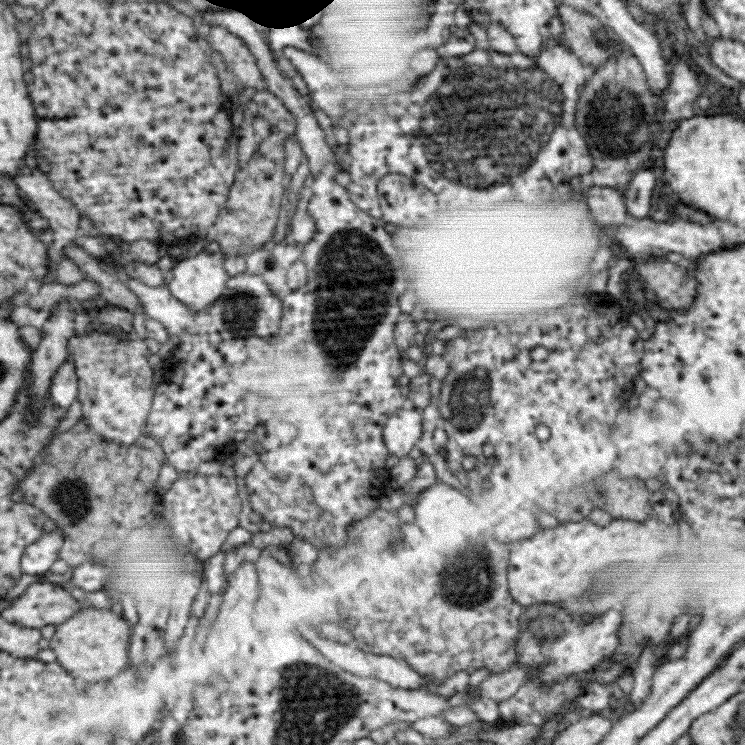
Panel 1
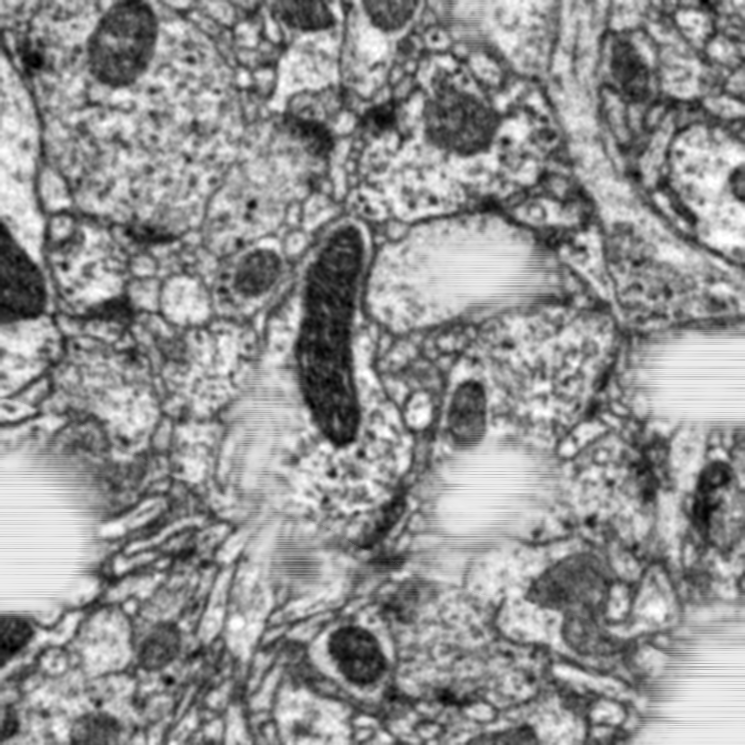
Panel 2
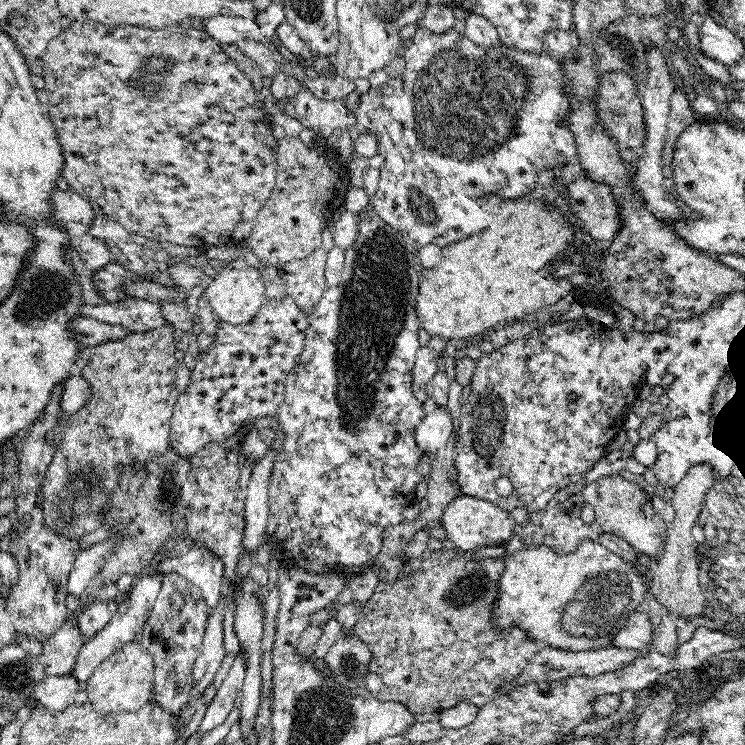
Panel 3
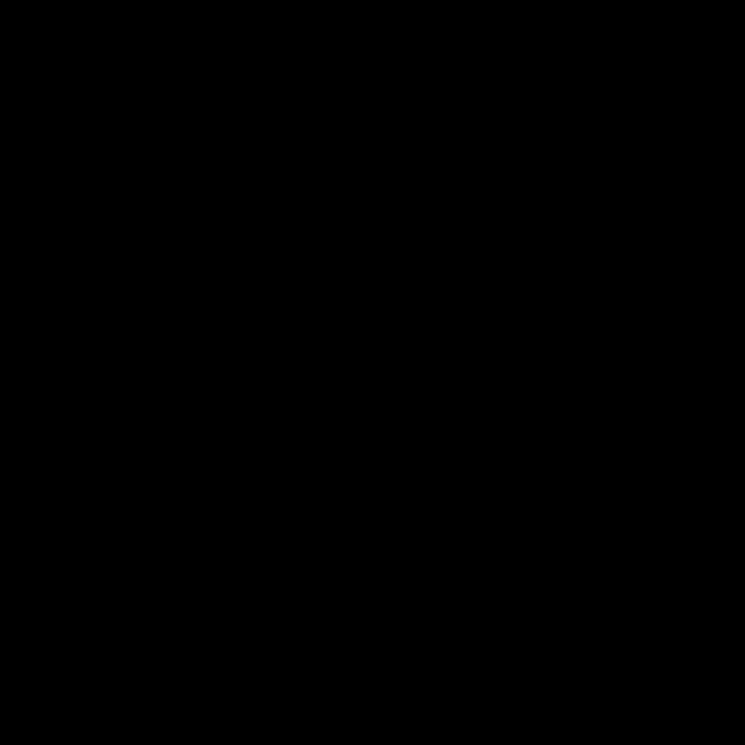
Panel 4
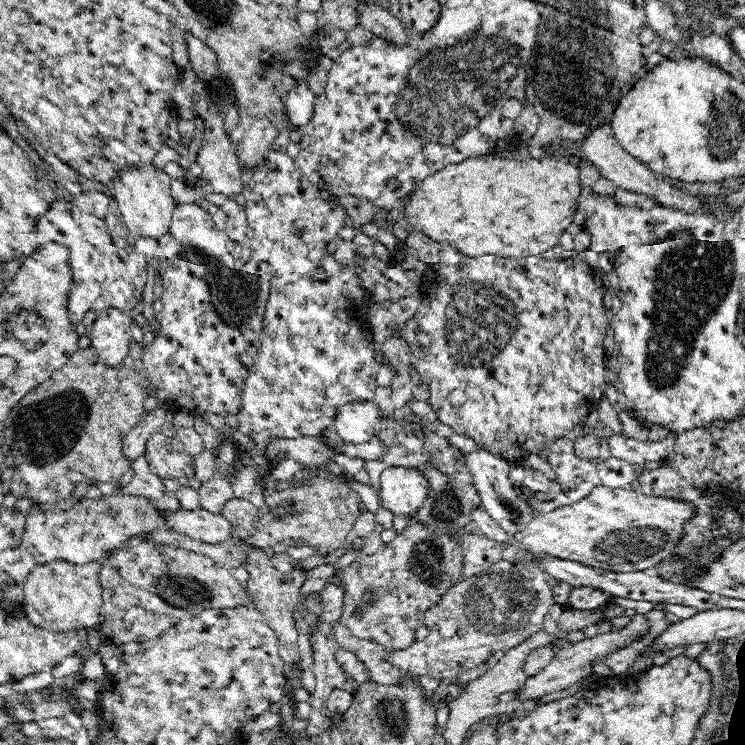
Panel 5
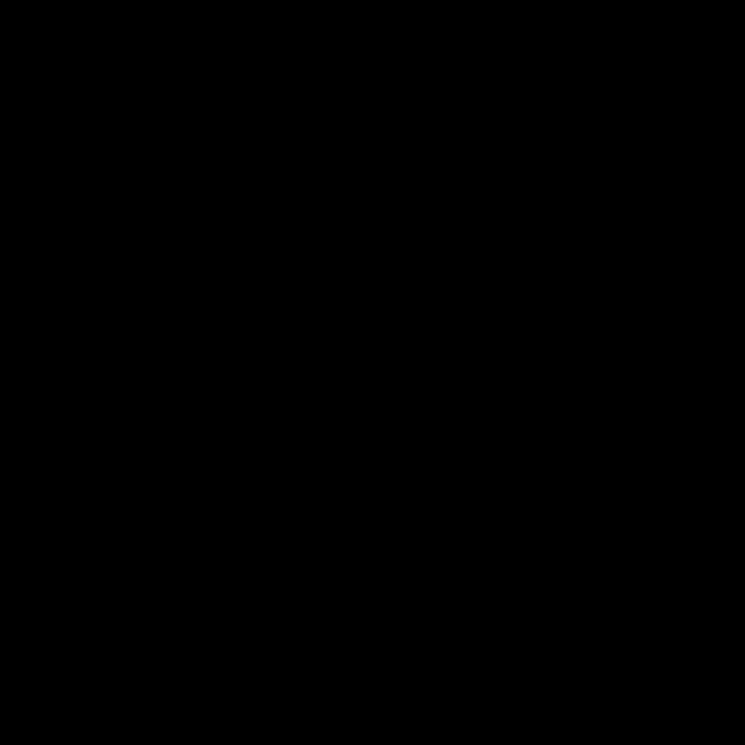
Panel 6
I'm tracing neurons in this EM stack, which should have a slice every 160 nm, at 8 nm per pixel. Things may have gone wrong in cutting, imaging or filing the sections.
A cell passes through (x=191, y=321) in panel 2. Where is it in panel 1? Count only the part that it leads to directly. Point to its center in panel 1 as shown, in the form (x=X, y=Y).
(x=198, y=283)

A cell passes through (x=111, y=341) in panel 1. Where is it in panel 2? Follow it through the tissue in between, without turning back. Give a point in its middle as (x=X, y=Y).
(x=105, y=402)

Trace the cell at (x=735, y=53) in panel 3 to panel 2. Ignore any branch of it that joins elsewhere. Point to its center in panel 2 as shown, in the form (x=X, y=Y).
(x=692, y=24)

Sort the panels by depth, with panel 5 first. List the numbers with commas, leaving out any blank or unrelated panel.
5, 1, 3, 2

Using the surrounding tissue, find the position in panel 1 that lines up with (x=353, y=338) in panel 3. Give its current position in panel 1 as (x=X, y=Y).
(x=329, y=337)

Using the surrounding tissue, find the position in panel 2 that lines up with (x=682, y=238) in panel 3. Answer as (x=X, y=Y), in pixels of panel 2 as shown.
(x=673, y=232)

